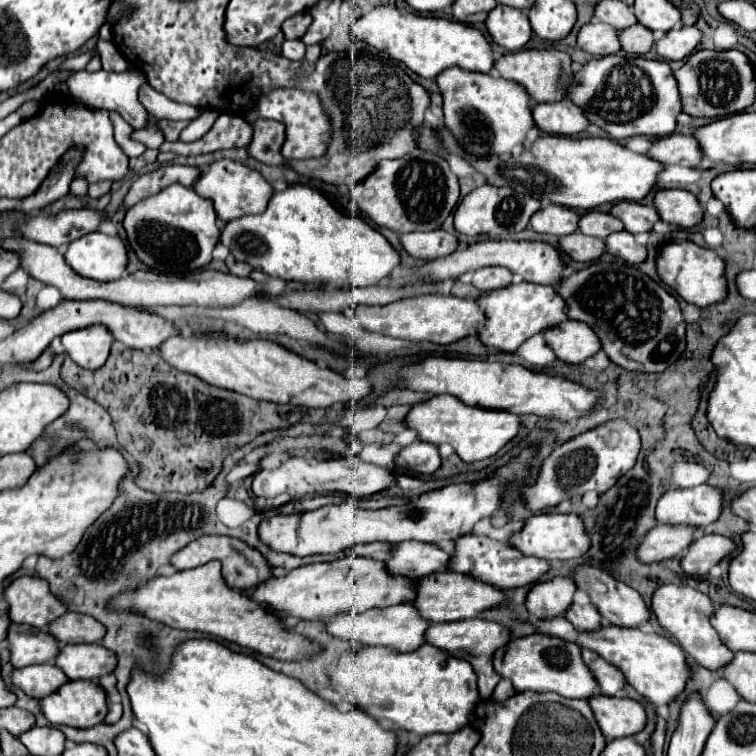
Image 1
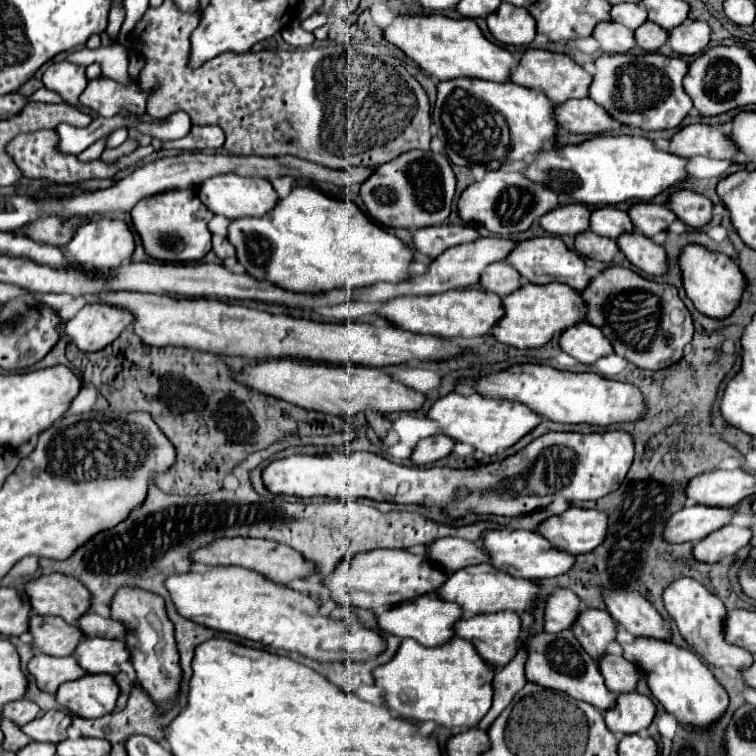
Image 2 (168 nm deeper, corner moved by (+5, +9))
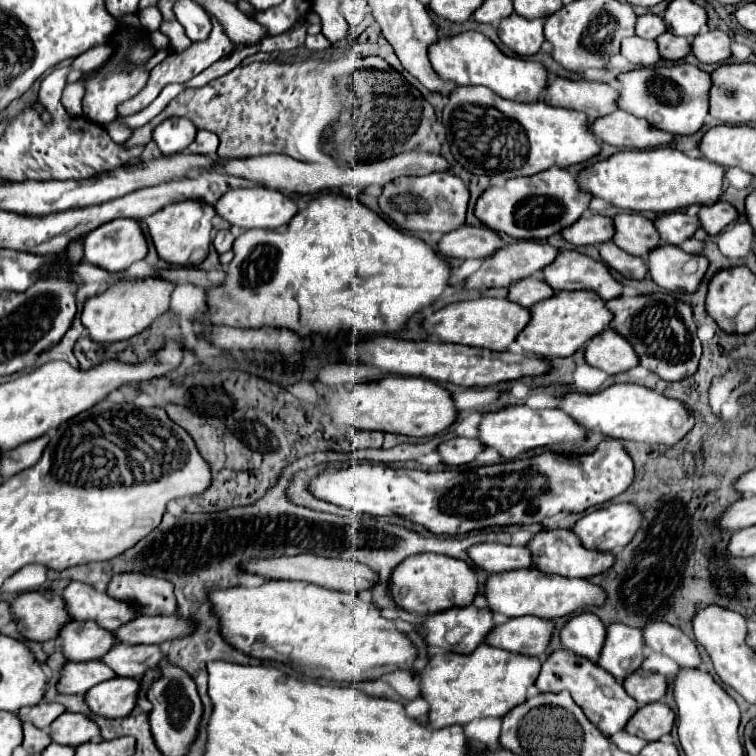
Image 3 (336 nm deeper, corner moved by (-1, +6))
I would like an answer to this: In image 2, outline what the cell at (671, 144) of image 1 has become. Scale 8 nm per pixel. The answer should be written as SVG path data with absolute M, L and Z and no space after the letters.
M690 124L674 134L670 140L670 152L682 158L706 156L716 160L734 160L740 150L718 126L710 128L708 124Z

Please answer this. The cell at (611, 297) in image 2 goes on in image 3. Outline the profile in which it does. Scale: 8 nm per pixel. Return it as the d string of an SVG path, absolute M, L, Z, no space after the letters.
M658 291L636 297L620 295L612 301L606 301L606 307L612 311L610 329L624 335L632 343L636 355L640 355L642 367L656 373L664 381L680 381L698 369L702 347L696 335L698 327L692 307L688 303L674 299L670 293Z

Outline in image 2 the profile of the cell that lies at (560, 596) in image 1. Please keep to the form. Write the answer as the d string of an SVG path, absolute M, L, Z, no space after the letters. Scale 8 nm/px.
M558 588L546 602L546 614L544 614L544 630L546 632L562 632L570 630L572 624L578 620L582 612L582 602L574 592L568 592L566 588Z

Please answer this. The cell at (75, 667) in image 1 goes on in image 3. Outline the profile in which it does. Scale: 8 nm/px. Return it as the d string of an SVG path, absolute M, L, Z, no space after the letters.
M116 643L100 661L118 677L142 677L166 657L160 645L126 645Z

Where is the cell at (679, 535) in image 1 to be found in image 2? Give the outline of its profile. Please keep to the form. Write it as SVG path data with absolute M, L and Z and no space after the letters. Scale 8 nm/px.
M704 504L686 506L668 520L666 540L670 540L672 544L696 542L706 538L710 532L730 524L732 518L734 518L732 508L718 508Z

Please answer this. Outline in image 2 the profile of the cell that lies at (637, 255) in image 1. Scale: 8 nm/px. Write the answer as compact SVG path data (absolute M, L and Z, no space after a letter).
M632 232L618 238L622 254L640 270L650 276L664 276L668 272L668 254L662 246L652 242L648 236Z

